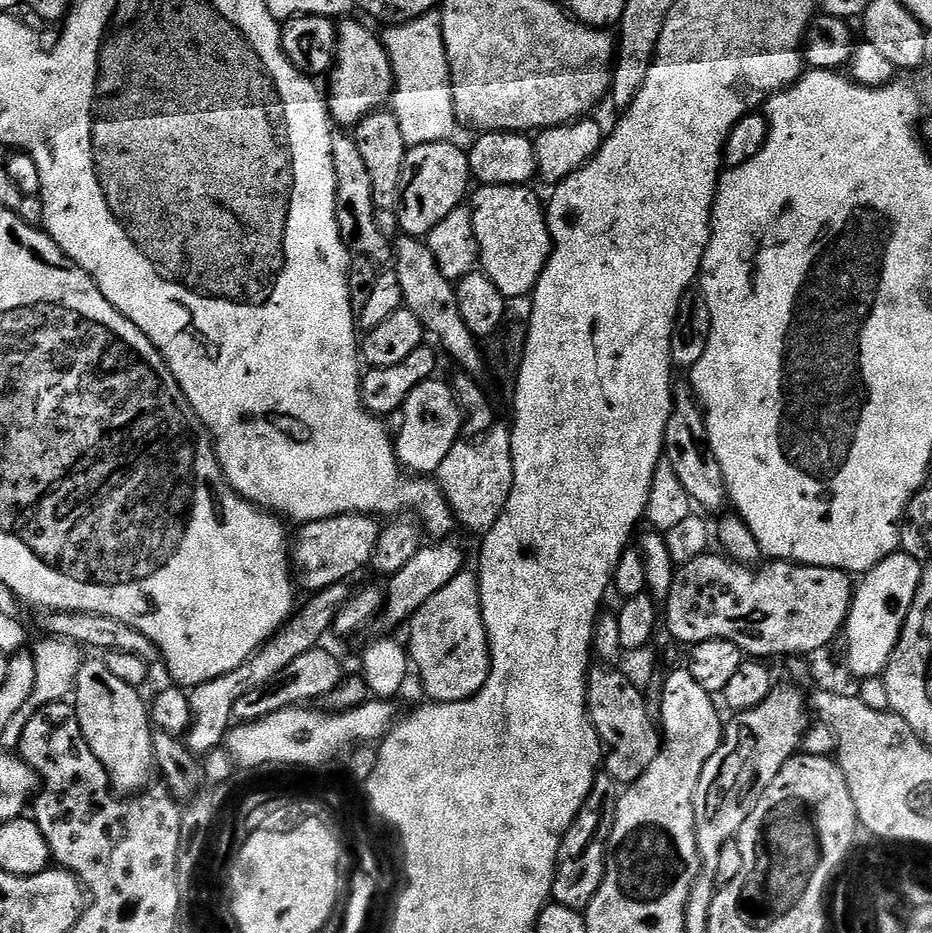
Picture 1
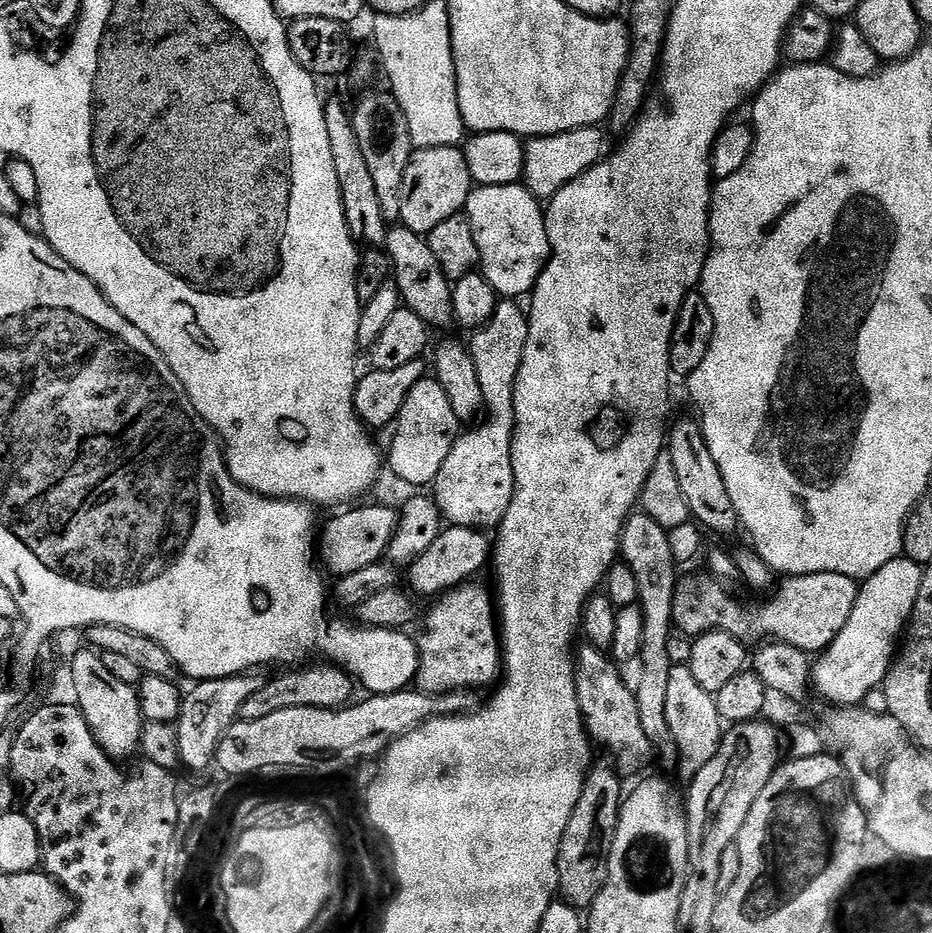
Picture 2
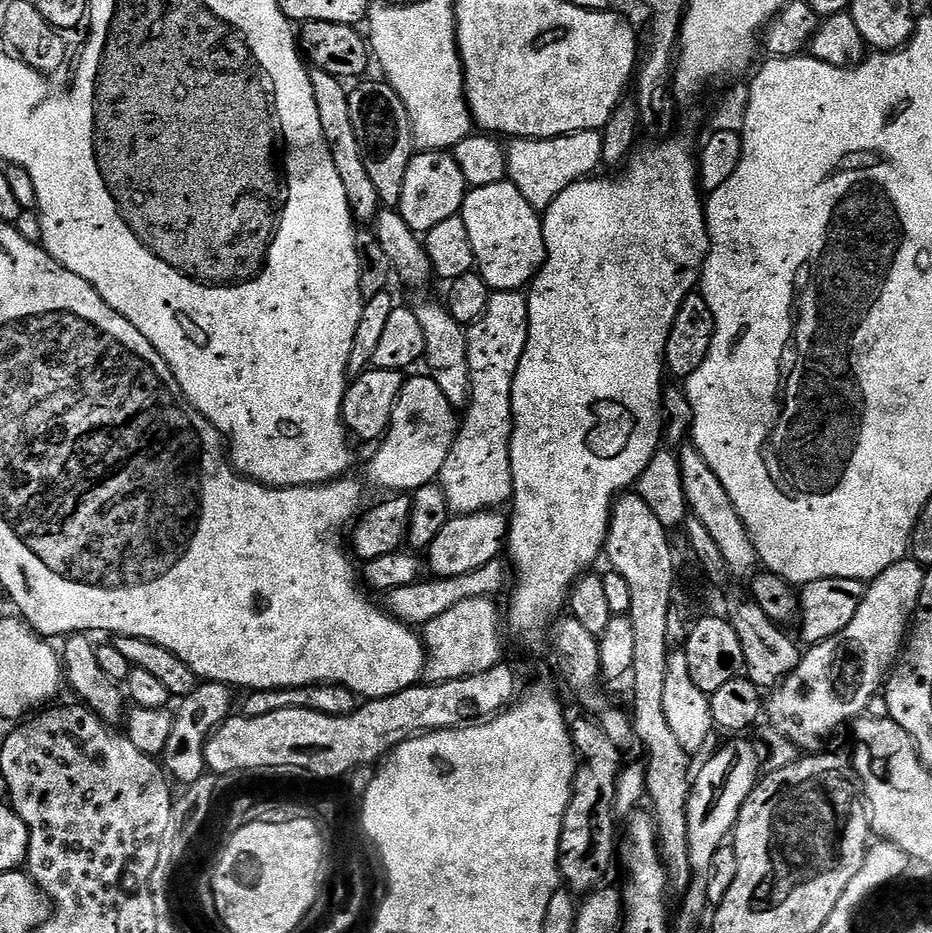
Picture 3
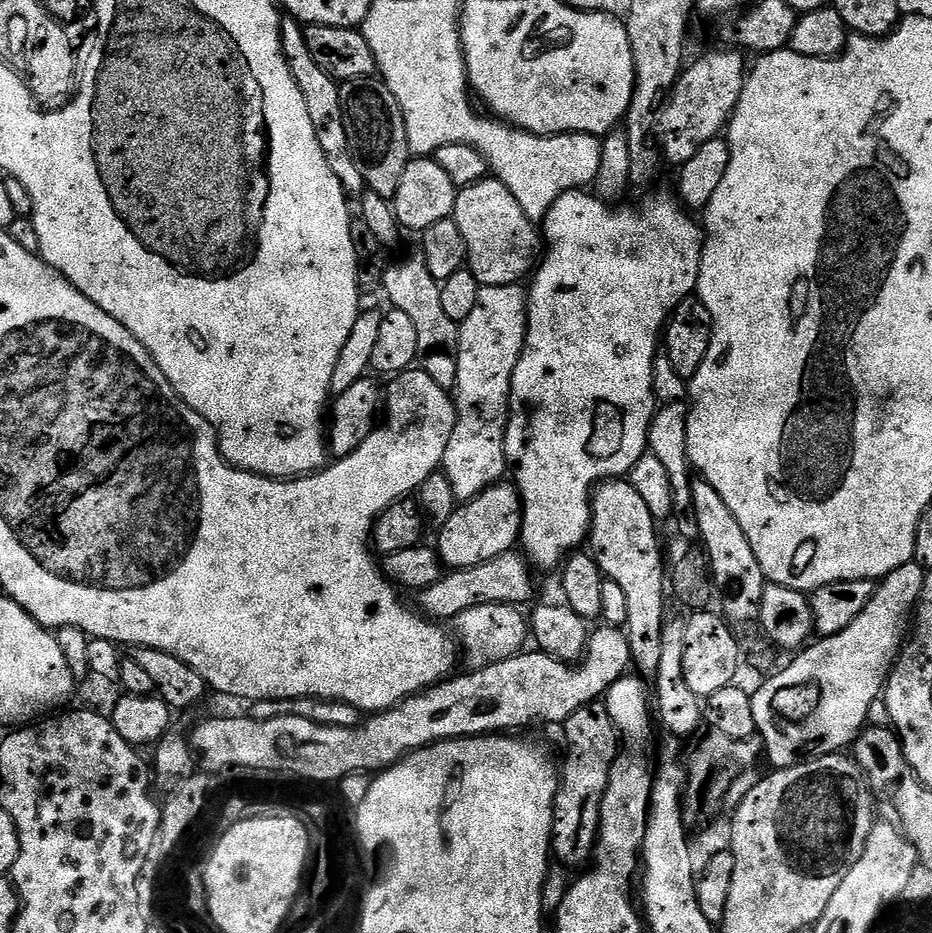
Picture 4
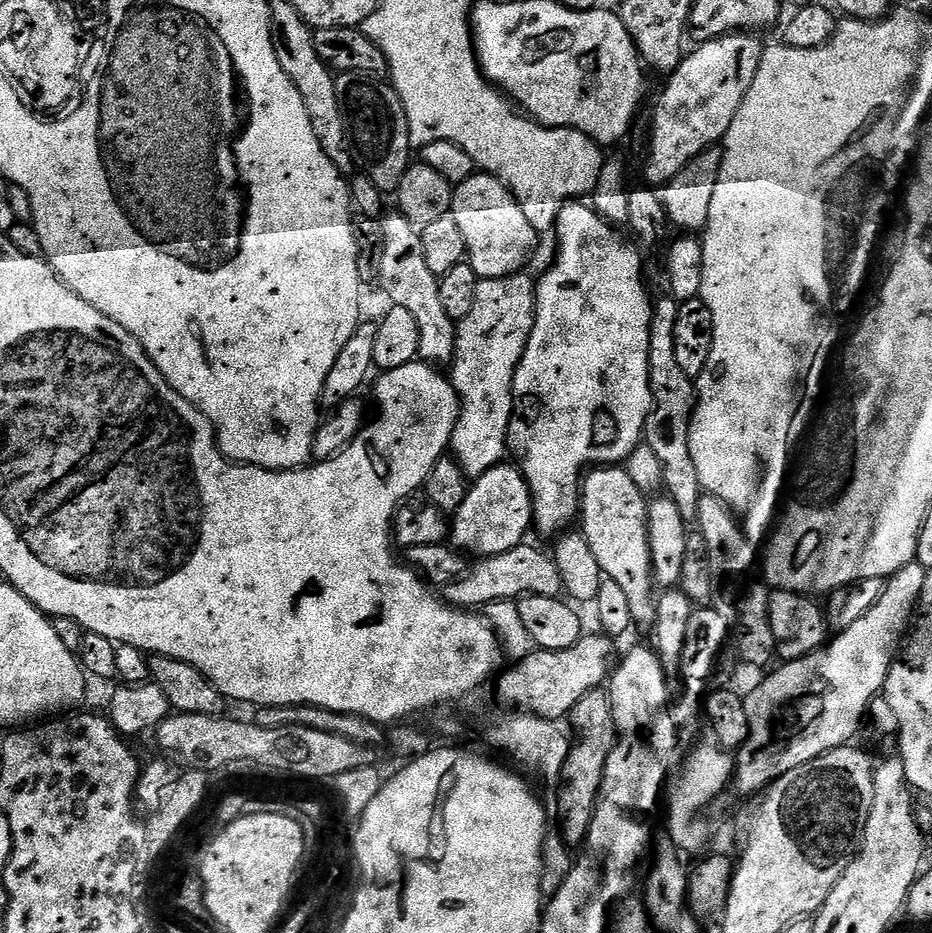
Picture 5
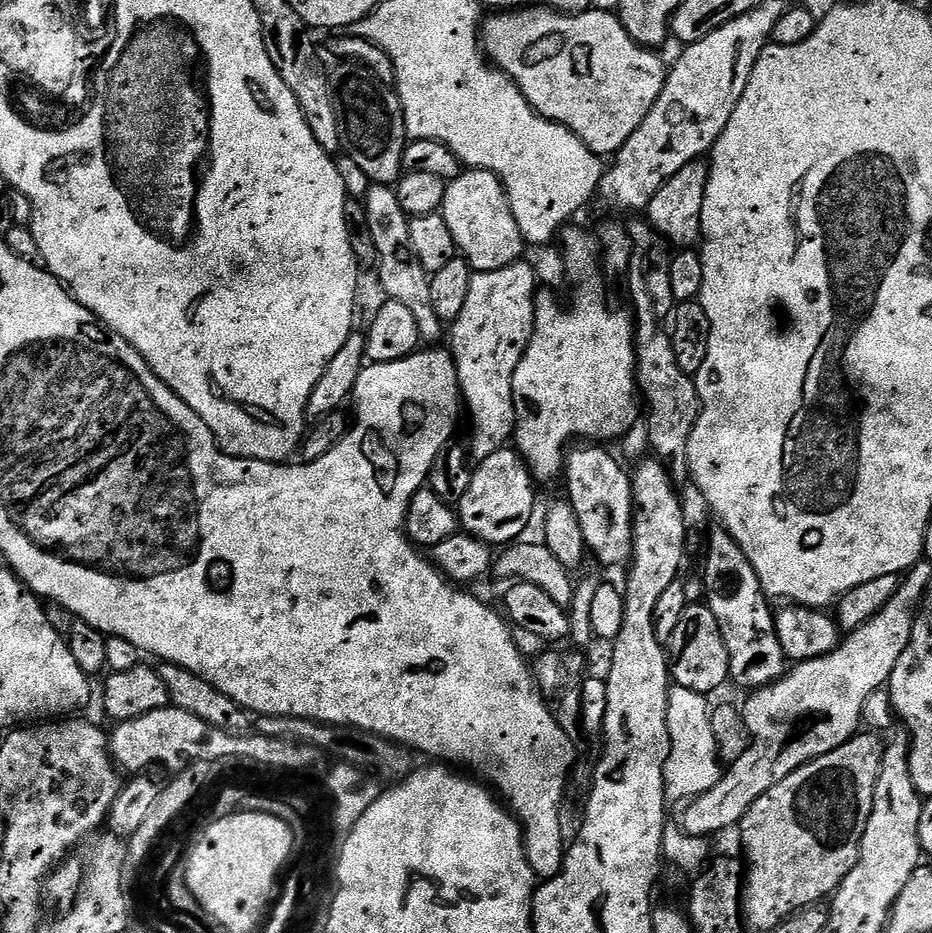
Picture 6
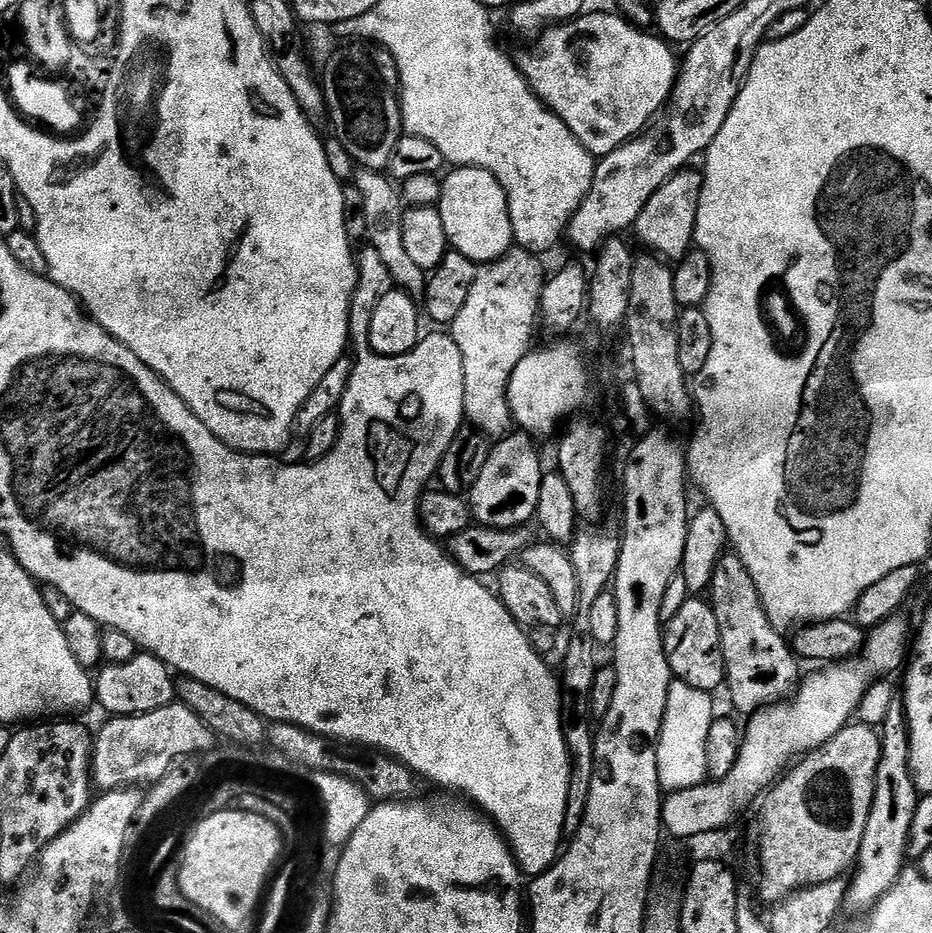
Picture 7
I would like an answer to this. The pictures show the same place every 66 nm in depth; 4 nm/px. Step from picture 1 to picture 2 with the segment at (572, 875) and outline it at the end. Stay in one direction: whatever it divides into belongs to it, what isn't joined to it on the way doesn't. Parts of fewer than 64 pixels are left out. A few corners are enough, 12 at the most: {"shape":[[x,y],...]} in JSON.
{"shape":[[593,763],[566,822],[558,892],[591,909],[626,788]]}

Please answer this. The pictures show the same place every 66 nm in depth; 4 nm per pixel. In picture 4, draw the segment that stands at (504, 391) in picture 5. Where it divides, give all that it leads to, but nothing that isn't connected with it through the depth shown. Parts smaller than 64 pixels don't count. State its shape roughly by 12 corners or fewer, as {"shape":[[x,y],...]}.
{"shape":[[483,286],[460,326],[457,501],[505,479],[528,292]]}

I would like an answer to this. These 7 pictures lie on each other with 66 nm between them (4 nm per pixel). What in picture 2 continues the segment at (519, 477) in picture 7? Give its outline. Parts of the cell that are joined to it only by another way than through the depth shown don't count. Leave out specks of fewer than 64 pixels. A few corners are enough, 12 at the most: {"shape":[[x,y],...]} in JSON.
{"shape":[[445,527],[407,569],[417,597],[471,581],[494,551],[487,531]]}

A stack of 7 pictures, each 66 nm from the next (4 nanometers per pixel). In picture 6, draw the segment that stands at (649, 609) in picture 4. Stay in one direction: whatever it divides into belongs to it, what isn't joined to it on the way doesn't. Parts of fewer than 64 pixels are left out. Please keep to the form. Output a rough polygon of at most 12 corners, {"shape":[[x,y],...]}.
{"shape":[[573,447],[566,498],[589,553],[632,558],[632,478],[607,447]]}

